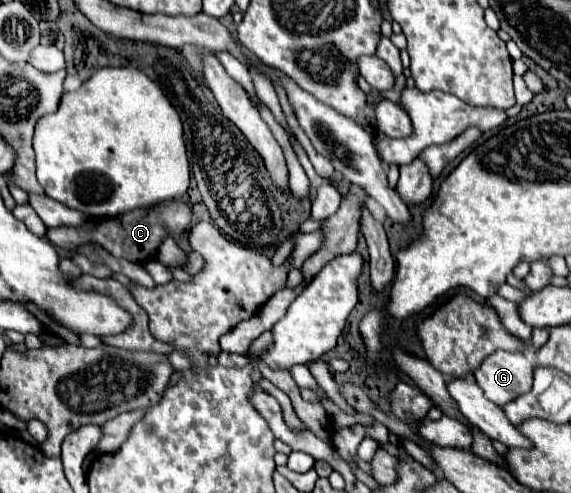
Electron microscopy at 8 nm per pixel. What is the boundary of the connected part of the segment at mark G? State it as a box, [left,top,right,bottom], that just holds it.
[474,352,532,406]

